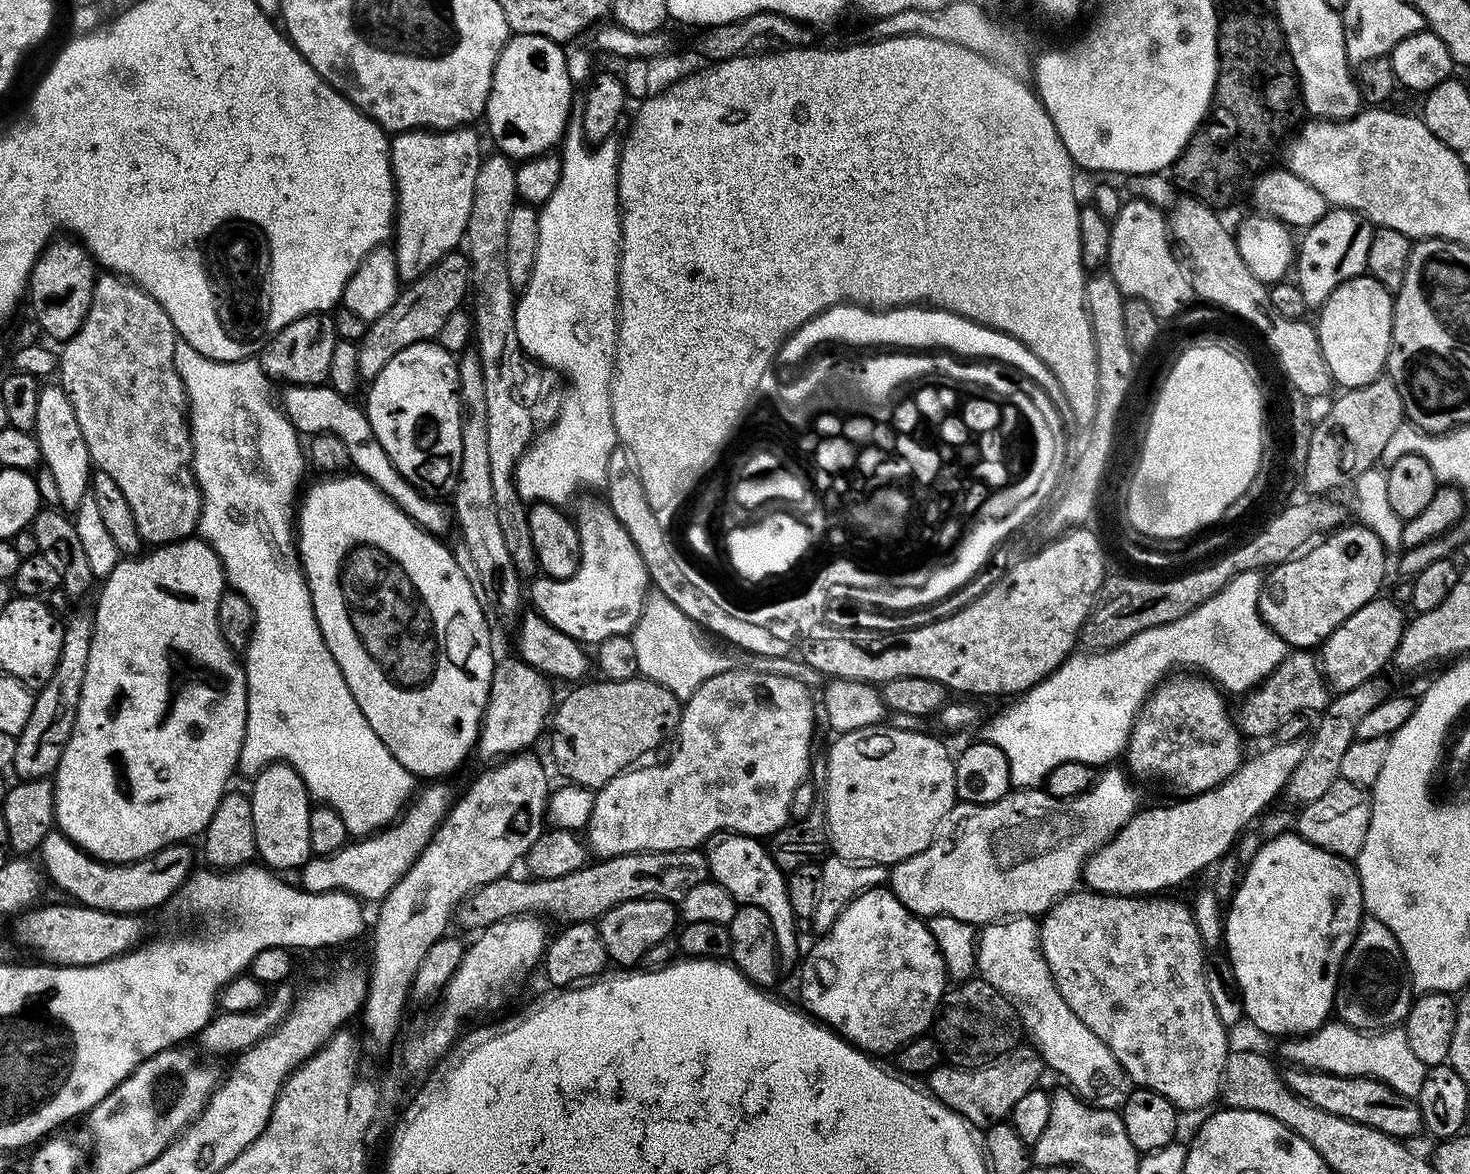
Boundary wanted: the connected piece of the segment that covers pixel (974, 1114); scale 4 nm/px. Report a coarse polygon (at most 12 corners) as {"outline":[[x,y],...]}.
{"outline":[[1035,1047],[975,1068],[941,1062],[927,1091],[969,1125],[1007,1121],[1041,1083]]}

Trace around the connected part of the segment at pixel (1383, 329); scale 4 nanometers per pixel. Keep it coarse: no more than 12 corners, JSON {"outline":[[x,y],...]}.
{"outline":[[1365,274],[1342,282],[1315,329],[1333,381],[1385,371],[1393,293]]}

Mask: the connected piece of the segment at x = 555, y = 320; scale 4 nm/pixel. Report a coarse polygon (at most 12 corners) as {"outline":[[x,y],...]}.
{"outline":[[583,97],[539,209],[518,342],[570,390],[517,477],[557,506],[618,447],[619,143]]}

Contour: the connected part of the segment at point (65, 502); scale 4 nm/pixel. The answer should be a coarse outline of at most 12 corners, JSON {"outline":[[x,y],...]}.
{"outline":[[59,383],[38,394],[34,435],[60,508],[76,510],[94,465]]}

